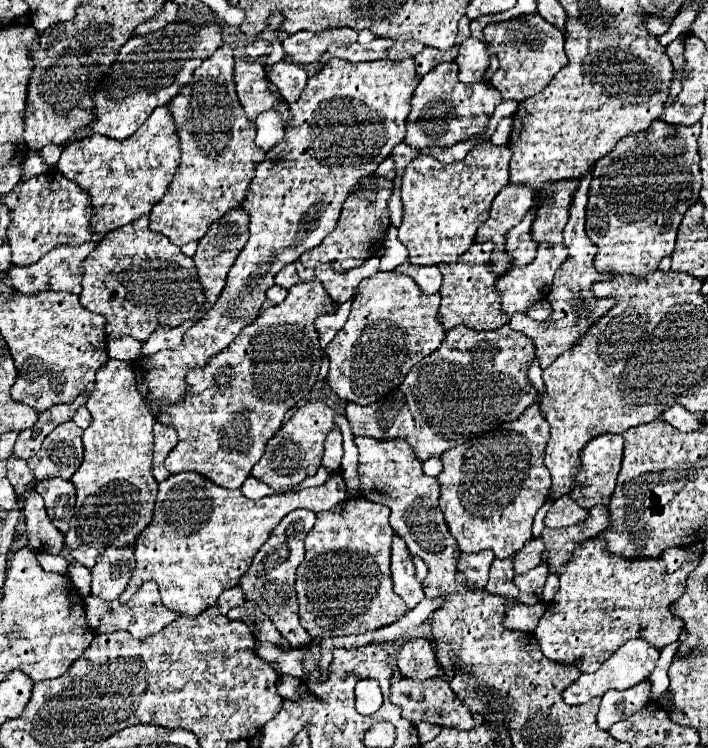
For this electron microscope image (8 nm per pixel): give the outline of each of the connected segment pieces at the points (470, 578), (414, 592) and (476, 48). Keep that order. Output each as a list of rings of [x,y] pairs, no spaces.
[[[483,550],[477,554],[461,554],[457,560],[457,572],[467,580],[469,588],[485,588],[489,578],[489,568],[493,562],[493,552]]]
[[[393,534],[391,544],[391,574],[393,574],[393,590],[405,600],[409,608],[415,608],[423,598],[423,586],[415,576],[415,564],[413,556],[407,552],[407,546],[403,544],[403,538]]]
[[[469,36],[459,46],[459,56],[455,62],[459,66],[459,80],[461,82],[483,80],[483,74],[489,66],[489,52],[487,52],[483,42]]]

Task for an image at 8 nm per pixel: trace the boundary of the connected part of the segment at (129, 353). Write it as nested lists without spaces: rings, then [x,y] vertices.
[[[131,336],[109,338],[107,340],[107,354],[109,354],[109,358],[123,360],[123,362],[131,362],[131,360],[139,358],[141,344],[135,338],[131,338]]]

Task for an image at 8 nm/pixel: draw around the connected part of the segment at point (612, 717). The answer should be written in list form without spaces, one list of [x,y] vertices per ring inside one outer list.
[[[643,680],[639,686],[631,686],[627,690],[611,690],[603,694],[599,712],[597,712],[597,724],[603,730],[609,730],[615,722],[627,720],[627,716],[633,716],[641,708],[645,708],[651,702],[651,682]]]

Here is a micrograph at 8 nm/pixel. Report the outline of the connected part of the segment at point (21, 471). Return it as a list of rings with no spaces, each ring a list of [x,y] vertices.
[[[9,458],[7,462],[7,478],[15,488],[15,494],[21,498],[29,486],[35,484],[35,476],[31,474],[31,470],[27,468],[25,460],[17,460],[17,458]]]

